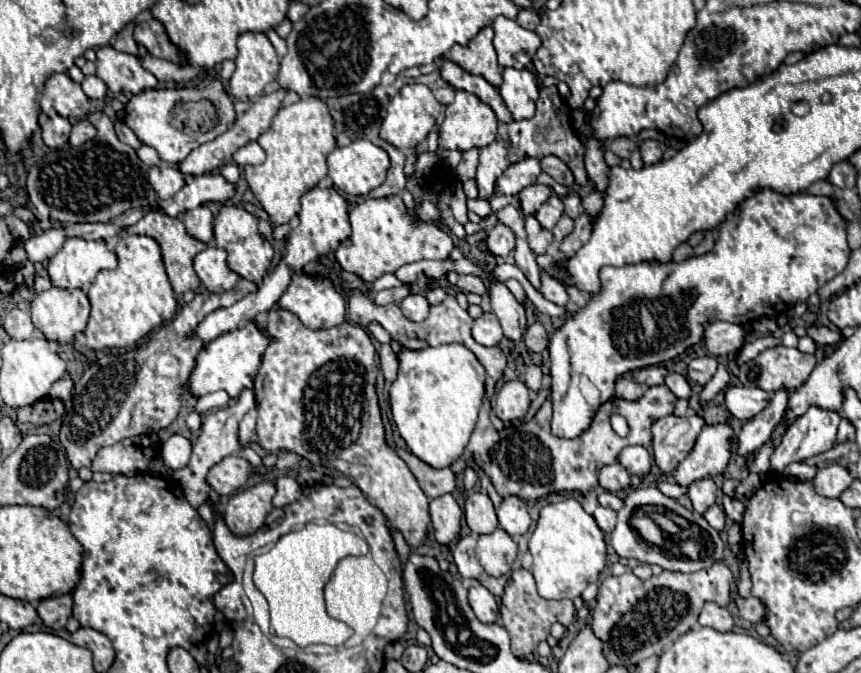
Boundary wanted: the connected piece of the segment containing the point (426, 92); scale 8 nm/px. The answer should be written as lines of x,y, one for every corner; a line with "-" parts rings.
419,83
403,85
387,107
387,117
383,119
379,135
401,151
415,149
423,139
427,139
429,131
435,127
437,115
441,115
441,109
443,109
443,105
433,97
433,93
427,85
419,85

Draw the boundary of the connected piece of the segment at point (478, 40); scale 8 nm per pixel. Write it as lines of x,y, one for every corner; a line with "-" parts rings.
483,27
471,41
469,45
453,45
447,57
463,67
471,75
479,75
487,79
493,87
501,85
501,73
497,65
497,53
493,49
493,29

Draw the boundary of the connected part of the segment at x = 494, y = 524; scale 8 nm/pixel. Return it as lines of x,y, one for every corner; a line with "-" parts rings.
471,493
467,497
467,501
465,501
465,519
467,519
469,529
475,535
493,533
493,529
499,527
493,503
483,493

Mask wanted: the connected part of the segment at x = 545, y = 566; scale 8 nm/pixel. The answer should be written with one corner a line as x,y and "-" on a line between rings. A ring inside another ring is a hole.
575,499
549,503
541,509
539,523
531,535
529,551
533,553
533,577
539,595
545,599
575,599
587,583
599,579
607,565
607,547
599,525

